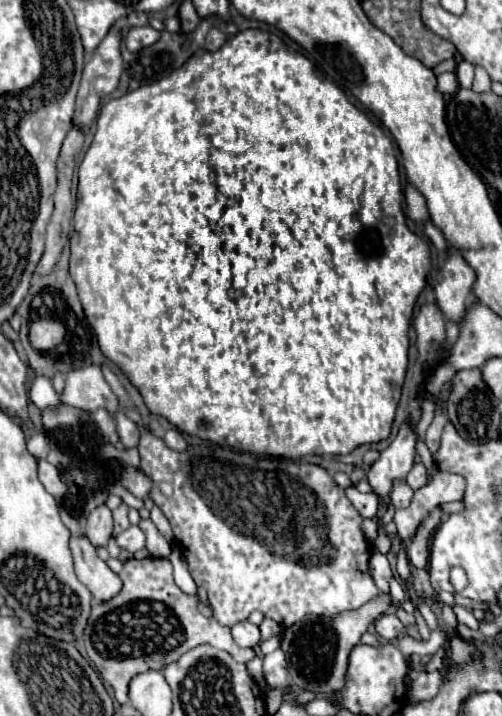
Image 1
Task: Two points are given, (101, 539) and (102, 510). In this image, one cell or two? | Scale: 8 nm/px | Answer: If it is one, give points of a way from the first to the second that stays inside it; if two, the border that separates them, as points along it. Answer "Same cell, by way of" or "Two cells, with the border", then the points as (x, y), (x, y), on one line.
Same cell, by way of (102, 523)

